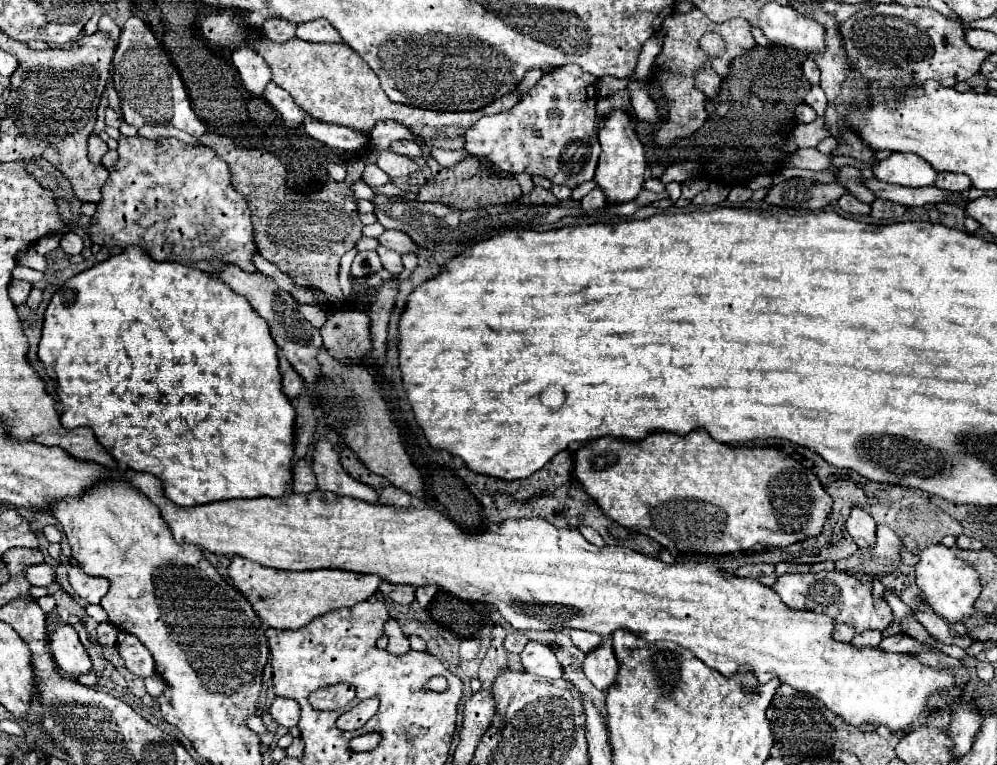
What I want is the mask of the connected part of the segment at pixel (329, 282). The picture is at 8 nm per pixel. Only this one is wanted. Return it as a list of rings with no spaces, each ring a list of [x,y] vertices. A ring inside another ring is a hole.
[[[205,133],[199,143],[213,149],[217,157],[229,165],[233,189],[245,197],[251,209],[257,251],[287,273],[297,285],[327,293],[330,303],[346,301],[339,285],[340,261],[361,239],[363,225],[359,223],[357,197],[353,195],[351,185],[363,177],[363,161],[349,161],[347,179],[343,183],[329,181],[319,191],[299,193],[287,187],[287,171],[271,153],[235,147],[229,137],[217,133]]]

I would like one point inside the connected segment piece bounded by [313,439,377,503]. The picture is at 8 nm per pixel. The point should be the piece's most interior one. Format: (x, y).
(331, 476)

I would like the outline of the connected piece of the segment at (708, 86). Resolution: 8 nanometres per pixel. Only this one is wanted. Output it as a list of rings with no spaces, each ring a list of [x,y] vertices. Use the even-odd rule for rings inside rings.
[[[705,67],[701,73],[697,73],[695,81],[697,81],[697,87],[705,95],[717,95],[717,91],[721,89],[721,83],[723,83],[723,79],[711,67]]]

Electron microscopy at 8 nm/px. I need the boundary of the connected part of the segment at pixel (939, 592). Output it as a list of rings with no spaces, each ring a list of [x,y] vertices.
[[[929,545],[927,549],[921,551],[921,559],[915,567],[917,573],[917,585],[925,593],[925,601],[929,607],[949,623],[965,623],[973,615],[973,605],[979,597],[981,585],[979,585],[979,575],[977,571],[961,561],[953,549],[945,545]]]

